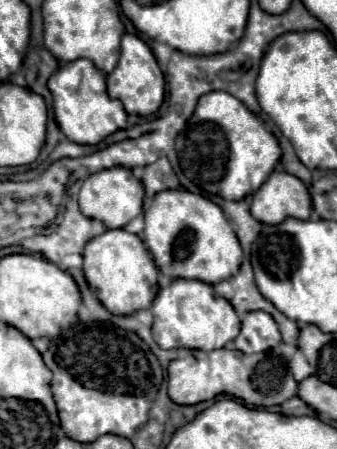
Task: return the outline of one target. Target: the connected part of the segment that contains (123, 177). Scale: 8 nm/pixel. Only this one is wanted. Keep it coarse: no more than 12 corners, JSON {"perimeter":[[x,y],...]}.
{"perimeter":[[128,168],[88,176],[80,212],[106,228],[142,212],[142,182]]}

